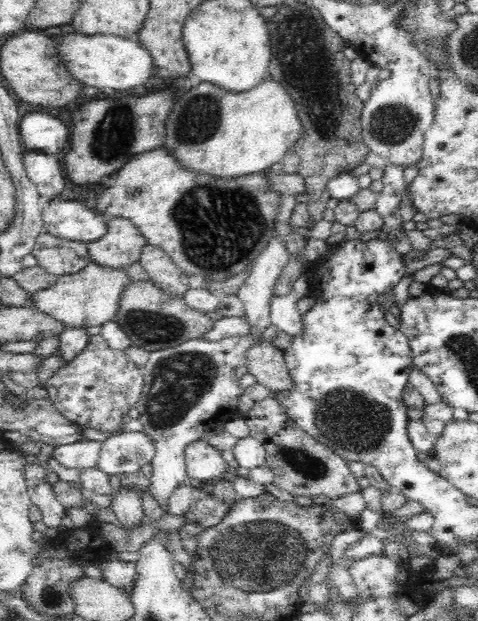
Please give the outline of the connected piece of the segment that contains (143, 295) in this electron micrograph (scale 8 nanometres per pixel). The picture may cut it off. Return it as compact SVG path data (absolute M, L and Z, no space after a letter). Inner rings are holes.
M150 280L134 281L124 288L115 320L129 336L132 345L150 352L201 338L212 330L215 323L206 314L190 308L183 298L164 294L164 291Z

